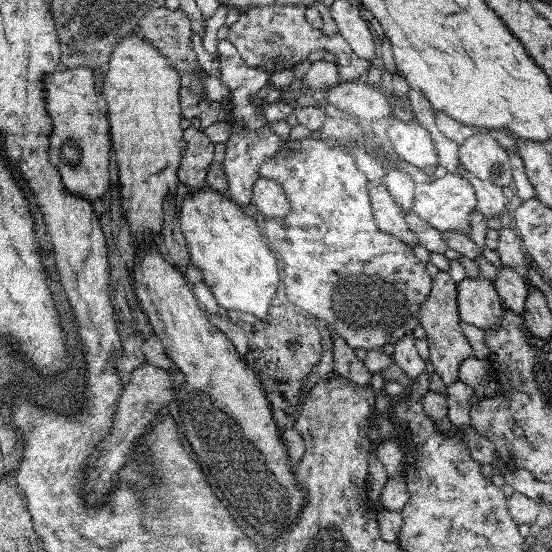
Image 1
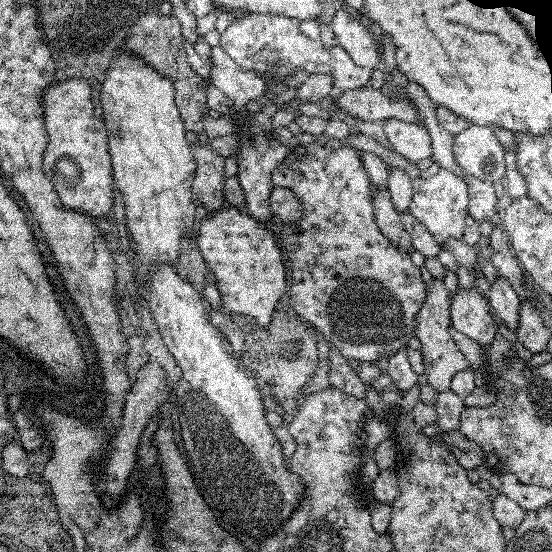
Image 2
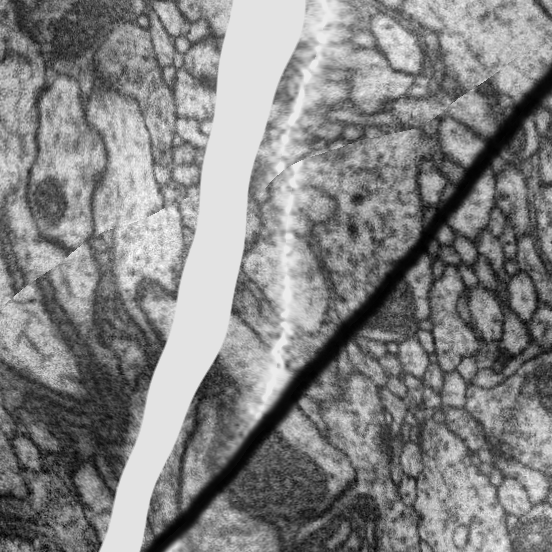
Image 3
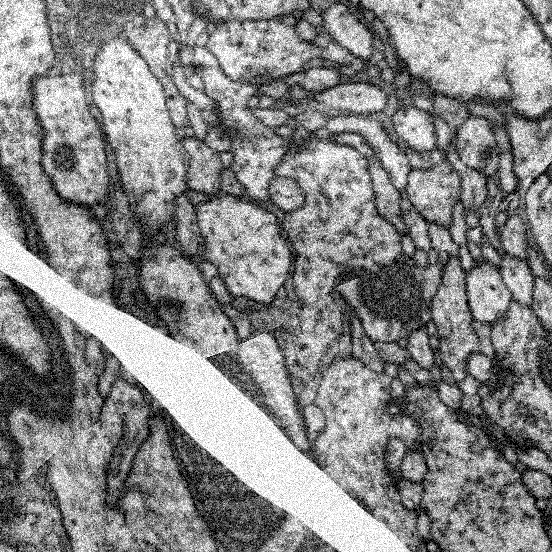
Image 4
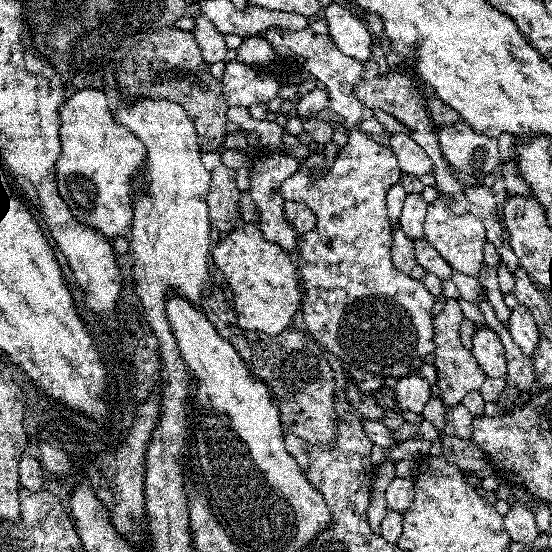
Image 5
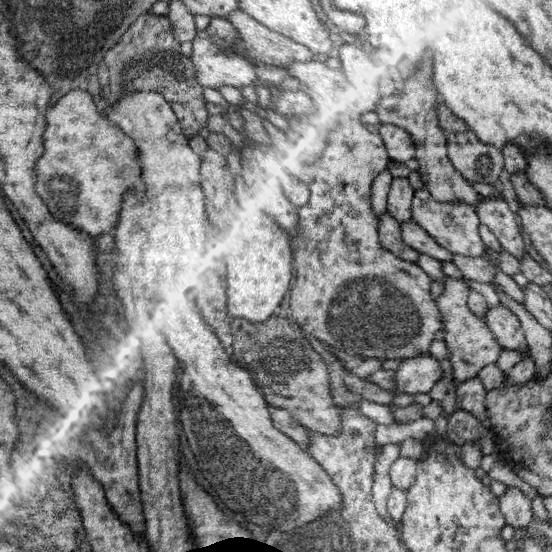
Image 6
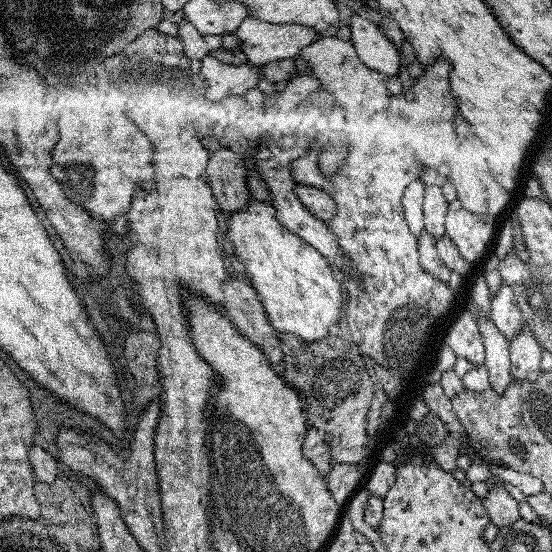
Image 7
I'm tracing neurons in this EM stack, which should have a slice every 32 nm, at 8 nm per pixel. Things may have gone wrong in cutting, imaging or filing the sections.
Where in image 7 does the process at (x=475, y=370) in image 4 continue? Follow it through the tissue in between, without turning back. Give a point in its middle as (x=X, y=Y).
(x=452, y=385)

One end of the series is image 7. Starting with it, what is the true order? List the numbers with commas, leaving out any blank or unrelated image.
7, 6, 5, 3, 2, 1, 4

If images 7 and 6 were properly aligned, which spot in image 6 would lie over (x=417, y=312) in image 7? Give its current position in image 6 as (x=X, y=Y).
(x=375, y=291)

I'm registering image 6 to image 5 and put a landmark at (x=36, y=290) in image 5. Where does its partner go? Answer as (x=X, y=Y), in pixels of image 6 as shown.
(x=18, y=286)

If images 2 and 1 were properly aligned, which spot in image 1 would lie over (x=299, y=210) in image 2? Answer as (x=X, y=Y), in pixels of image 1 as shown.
(x=286, y=206)

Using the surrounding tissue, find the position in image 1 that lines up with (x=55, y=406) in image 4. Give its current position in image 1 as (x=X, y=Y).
(x=60, y=392)

